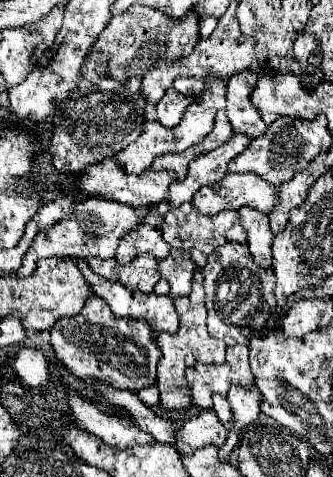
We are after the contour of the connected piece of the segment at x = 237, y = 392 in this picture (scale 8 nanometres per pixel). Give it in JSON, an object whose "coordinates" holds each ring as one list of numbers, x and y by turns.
{"coordinates":[[232,386,228,392,228,402,234,412,234,428,228,434,228,440,224,446,220,446,220,458,228,460,232,450,236,448,236,442,240,440,240,434,246,430,246,426,254,424,260,414,260,390,256,386,244,388,244,386]]}

